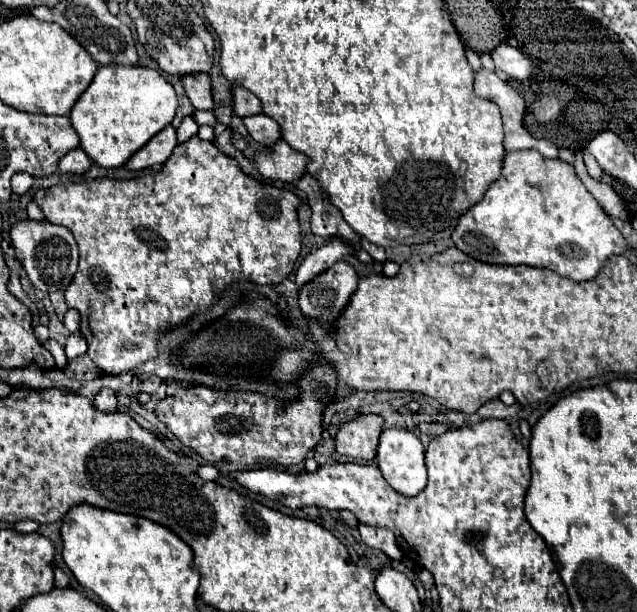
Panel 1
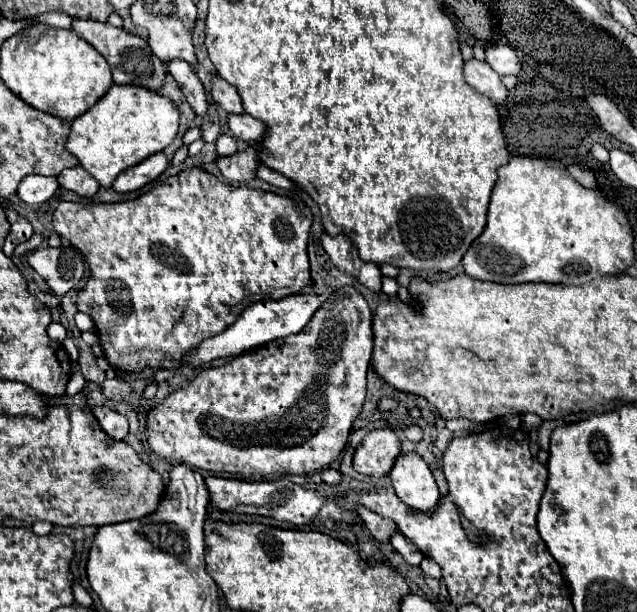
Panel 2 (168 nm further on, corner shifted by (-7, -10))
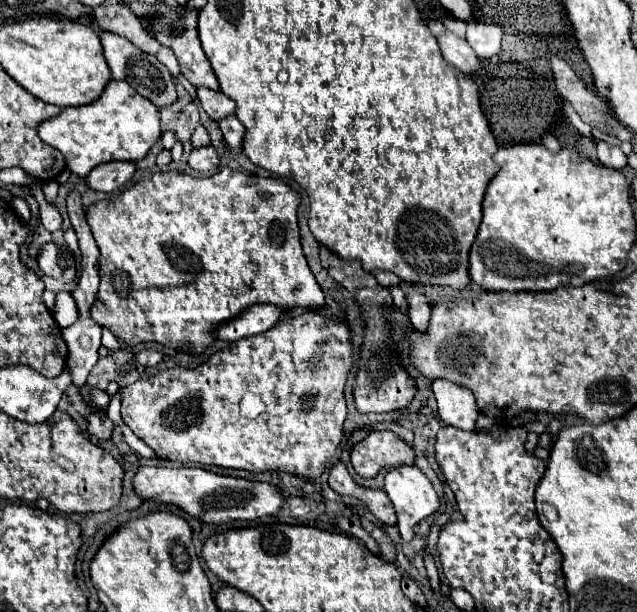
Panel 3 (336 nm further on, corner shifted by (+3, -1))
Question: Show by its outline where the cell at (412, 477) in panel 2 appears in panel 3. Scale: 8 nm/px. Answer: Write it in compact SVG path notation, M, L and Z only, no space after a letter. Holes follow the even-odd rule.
M417 465L391 469L385 475L385 491L395 505L399 517L399 533L404 541L411 541L413 528L421 519L439 509L439 497L431 481L421 473Z

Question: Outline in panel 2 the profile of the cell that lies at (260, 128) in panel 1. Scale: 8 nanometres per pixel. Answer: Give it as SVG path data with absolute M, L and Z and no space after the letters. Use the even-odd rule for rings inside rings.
M229 114L229 128L235 134L235 138L247 144L261 144L263 132L267 132L267 126L249 114Z

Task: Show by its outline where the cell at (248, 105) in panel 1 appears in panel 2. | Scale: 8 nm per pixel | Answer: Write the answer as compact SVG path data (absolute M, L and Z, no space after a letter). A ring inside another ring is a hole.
M215 78L211 94L213 94L213 100L229 114L245 114L245 108L243 108L243 102L241 102L237 88L227 84L223 78Z

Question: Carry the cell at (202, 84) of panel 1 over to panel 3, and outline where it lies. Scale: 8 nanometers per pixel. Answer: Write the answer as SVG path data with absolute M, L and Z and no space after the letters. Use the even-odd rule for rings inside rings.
M99 5L93 9L93 17L97 21L99 31L111 31L111 33L125 37L127 41L137 45L137 49L155 55L163 65L169 67L169 71L173 75L179 73L179 65L177 65L173 51L169 51L169 47L163 47L161 43L157 43L143 29L141 21L129 9L129 5Z

